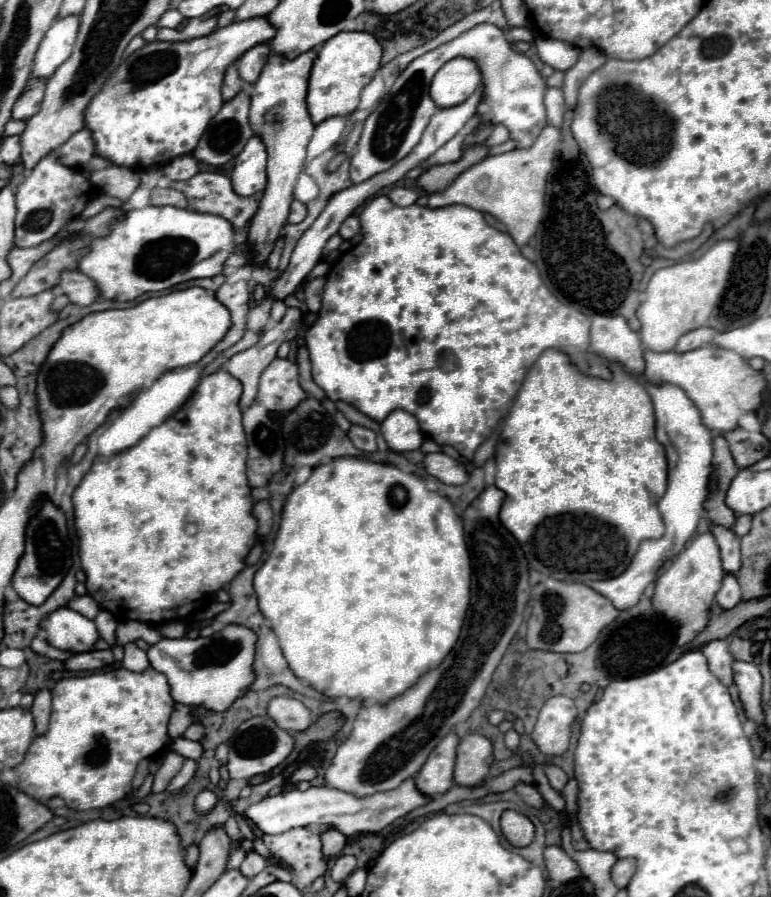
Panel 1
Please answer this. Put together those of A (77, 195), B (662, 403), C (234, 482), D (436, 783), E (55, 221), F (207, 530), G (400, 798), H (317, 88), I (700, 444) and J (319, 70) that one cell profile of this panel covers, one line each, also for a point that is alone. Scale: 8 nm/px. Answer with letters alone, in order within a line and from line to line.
A E
B I
C F
D
G
H J

